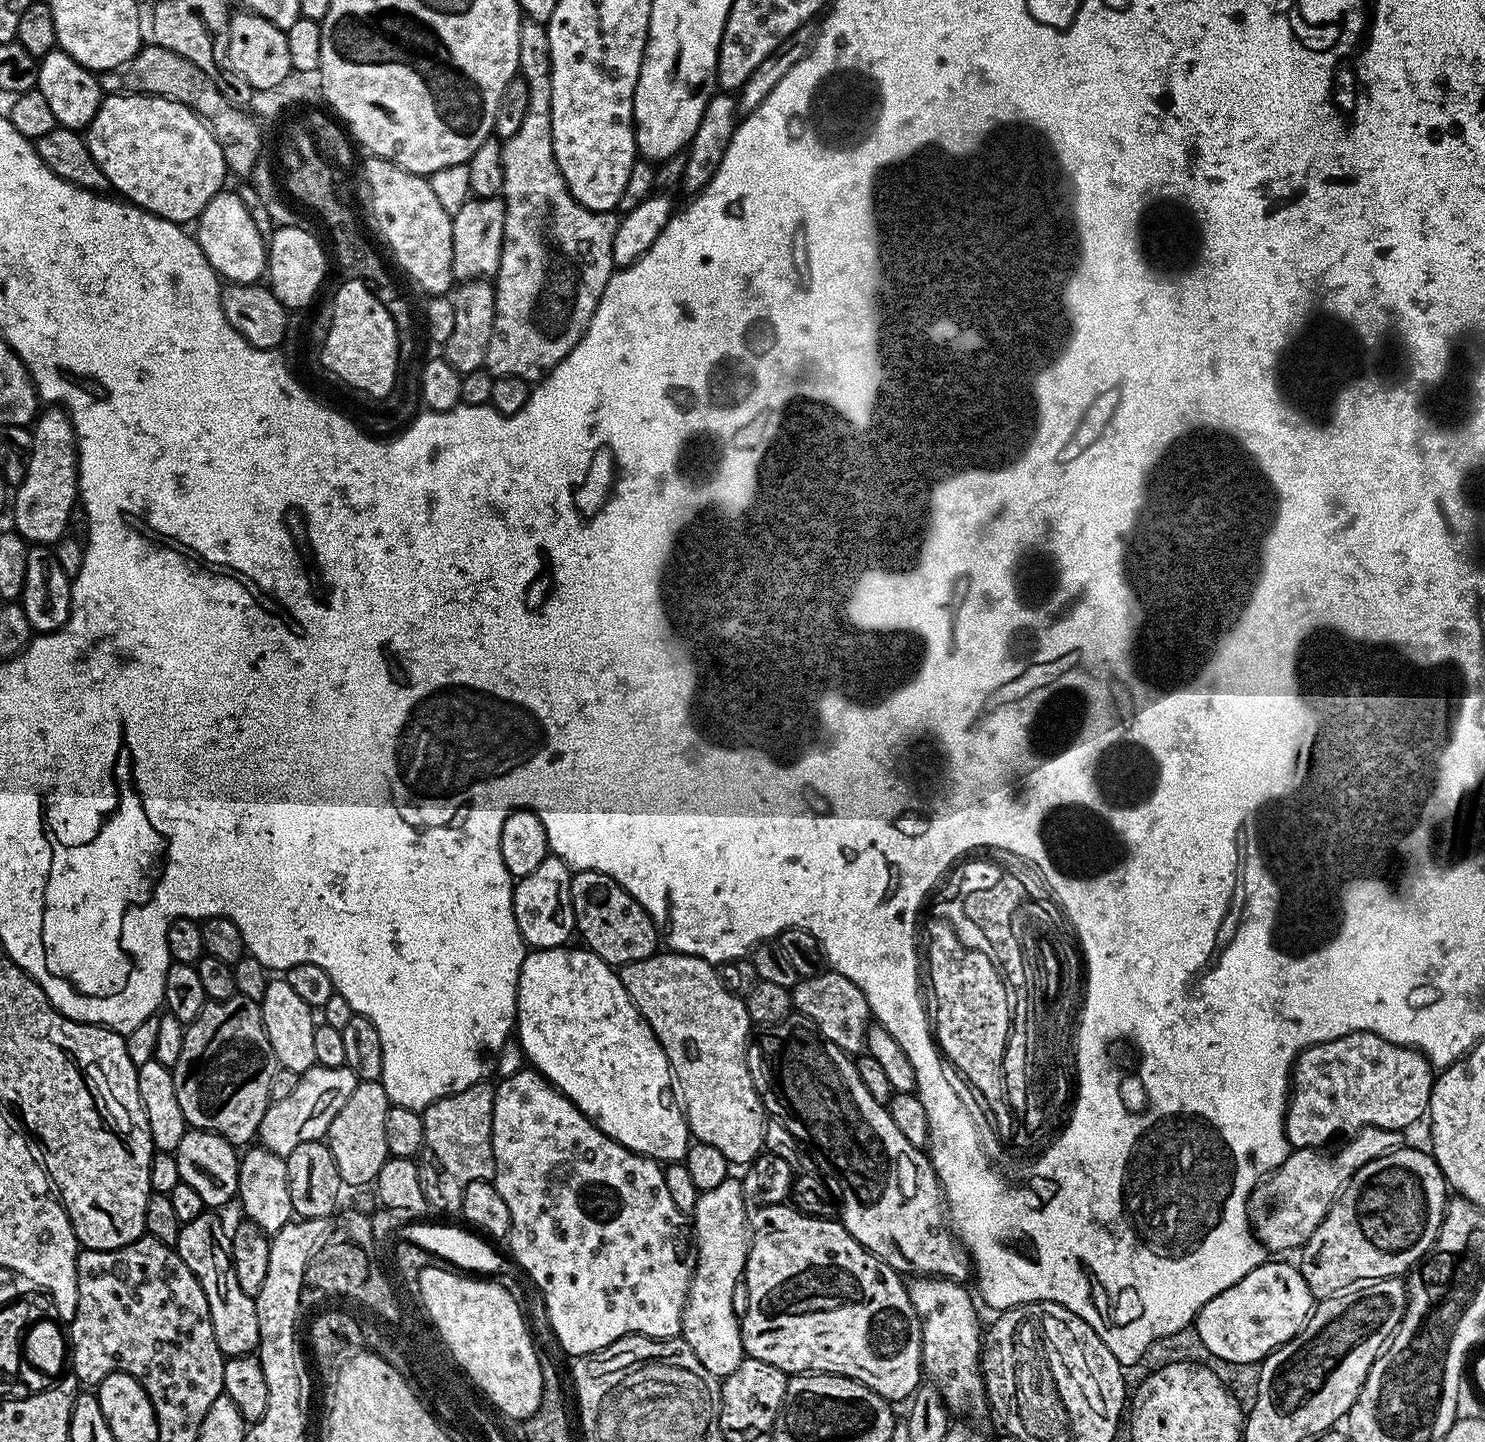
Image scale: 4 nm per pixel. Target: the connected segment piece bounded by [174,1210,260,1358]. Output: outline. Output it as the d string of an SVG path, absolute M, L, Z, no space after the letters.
M205 1210L198 1218L181 1224L176 1253L190 1266L194 1278L202 1286L206 1294L206 1302L210 1306L210 1322L214 1326L214 1342L218 1342L218 1350L226 1358L246 1356L255 1353L260 1346L258 1334L258 1310L253 1296L245 1294L242 1286L238 1286L238 1278L234 1275L230 1236L224 1232L224 1224L219 1215Z

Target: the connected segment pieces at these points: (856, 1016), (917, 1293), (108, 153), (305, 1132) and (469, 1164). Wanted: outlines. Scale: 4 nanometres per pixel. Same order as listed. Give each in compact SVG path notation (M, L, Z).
M825 970L816 976L801 978L790 991L793 1009L803 1019L809 1020L825 1040L834 1042L834 1046L849 1054L860 1054L865 1051L870 1023L868 1003L862 990L854 986L850 978L835 970Z
M917 1275L907 1281L907 1286L910 1302L914 1302L914 1310L920 1319L922 1358L924 1359L922 1368L927 1379L935 1384L936 1389L940 1391L945 1408L956 1413L966 1412L971 1407L985 1407L986 1393L982 1375L982 1324L980 1328L980 1316L976 1313L977 1301L974 1296L974 1301L972 1301L972 1296L964 1289L963 1283L955 1280L943 1280L941 1276Z
M119 94L120 96L105 95L100 102L98 114L94 114L91 124L86 129L86 139L88 149L94 158L94 162L98 162L98 166L102 166L102 174L106 174L109 185L114 189L117 188L119 195L125 201L131 202L138 208L145 208L147 212L152 212L156 216L161 216L164 220L172 220L181 226L187 225L187 220L195 221L200 213L217 194L225 187L224 176L226 177L226 165L222 158L222 150L218 146L218 142L214 142L214 134L210 134L210 130L203 122L198 119L186 106L182 106L178 102L170 102L166 98L158 98L157 96L142 96L139 94Z
M319 1066L300 1073L298 1086L287 1098L271 1101L262 1114L262 1122L258 1140L263 1147L269 1148L274 1154L287 1158L302 1142L324 1140L330 1130L330 1122L334 1122L338 1110L346 1106L350 1094L354 1094L358 1081L350 1069L321 1068Z
M481 1082L474 1086L466 1086L466 1090L458 1090L449 1096L438 1098L433 1104L423 1109L424 1117L424 1142L427 1151L432 1151L436 1164L440 1167L440 1173L433 1184L427 1185L428 1203L440 1212L460 1212L462 1206L462 1194L470 1182L479 1180L495 1181L496 1159L494 1158L494 1146L492 1145L492 1111L494 1110L495 1087L488 1082Z

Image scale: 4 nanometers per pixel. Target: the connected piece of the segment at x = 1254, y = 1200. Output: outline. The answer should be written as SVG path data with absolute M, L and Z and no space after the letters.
M1364 1128L1362 1131L1355 1133L1355 1135L1349 1139L1352 1141L1350 1141L1349 1144L1345 1146L1345 1148L1338 1149L1337 1152L1333 1154L1333 1156L1327 1156L1327 1151L1317 1150L1314 1148L1298 1148L1289 1151L1288 1156L1284 1159L1284 1161L1282 1161L1281 1164L1277 1166L1276 1171L1271 1173L1271 1175L1261 1180L1260 1183L1257 1184L1256 1188L1252 1192L1251 1200L1248 1201L1248 1218L1251 1227L1254 1229L1254 1235L1256 1239L1259 1240L1260 1243L1264 1245L1265 1249L1267 1249L1267 1251L1272 1254L1284 1254L1280 1252L1286 1251L1287 1248L1299 1249L1314 1234L1314 1230L1317 1228L1317 1226L1323 1222L1325 1214L1327 1214L1328 1211L1332 1209L1332 1205L1336 1203L1337 1196L1343 1192L1344 1187L1350 1182L1350 1178L1354 1178L1354 1174L1358 1170L1362 1170L1362 1166L1366 1166L1366 1162L1374 1162L1374 1158L1382 1158L1382 1154L1390 1154L1394 1150L1405 1147L1406 1140L1404 1140L1404 1136L1405 1133L1403 1131L1394 1128Z

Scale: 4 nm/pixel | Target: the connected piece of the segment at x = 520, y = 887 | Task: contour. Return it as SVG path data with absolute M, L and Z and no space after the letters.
M549 854L531 874L519 877L512 889L512 909L525 945L529 949L562 948L576 932L570 886L574 872L562 858Z

